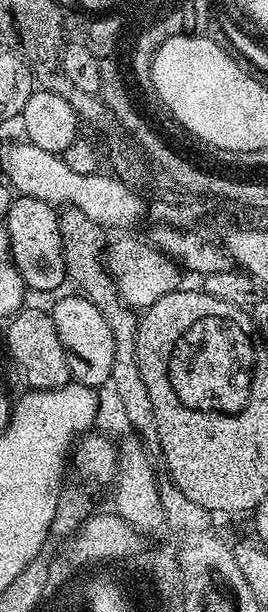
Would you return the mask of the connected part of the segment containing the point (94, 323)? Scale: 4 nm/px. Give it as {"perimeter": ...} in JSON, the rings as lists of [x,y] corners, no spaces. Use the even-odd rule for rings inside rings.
{"perimeter":[[[75,296],[62,298],[50,309],[62,351],[66,351],[66,360],[70,362],[71,380],[77,385],[107,386],[114,367],[114,335],[110,335],[110,326],[102,319],[102,311],[98,311],[89,298]]]}

